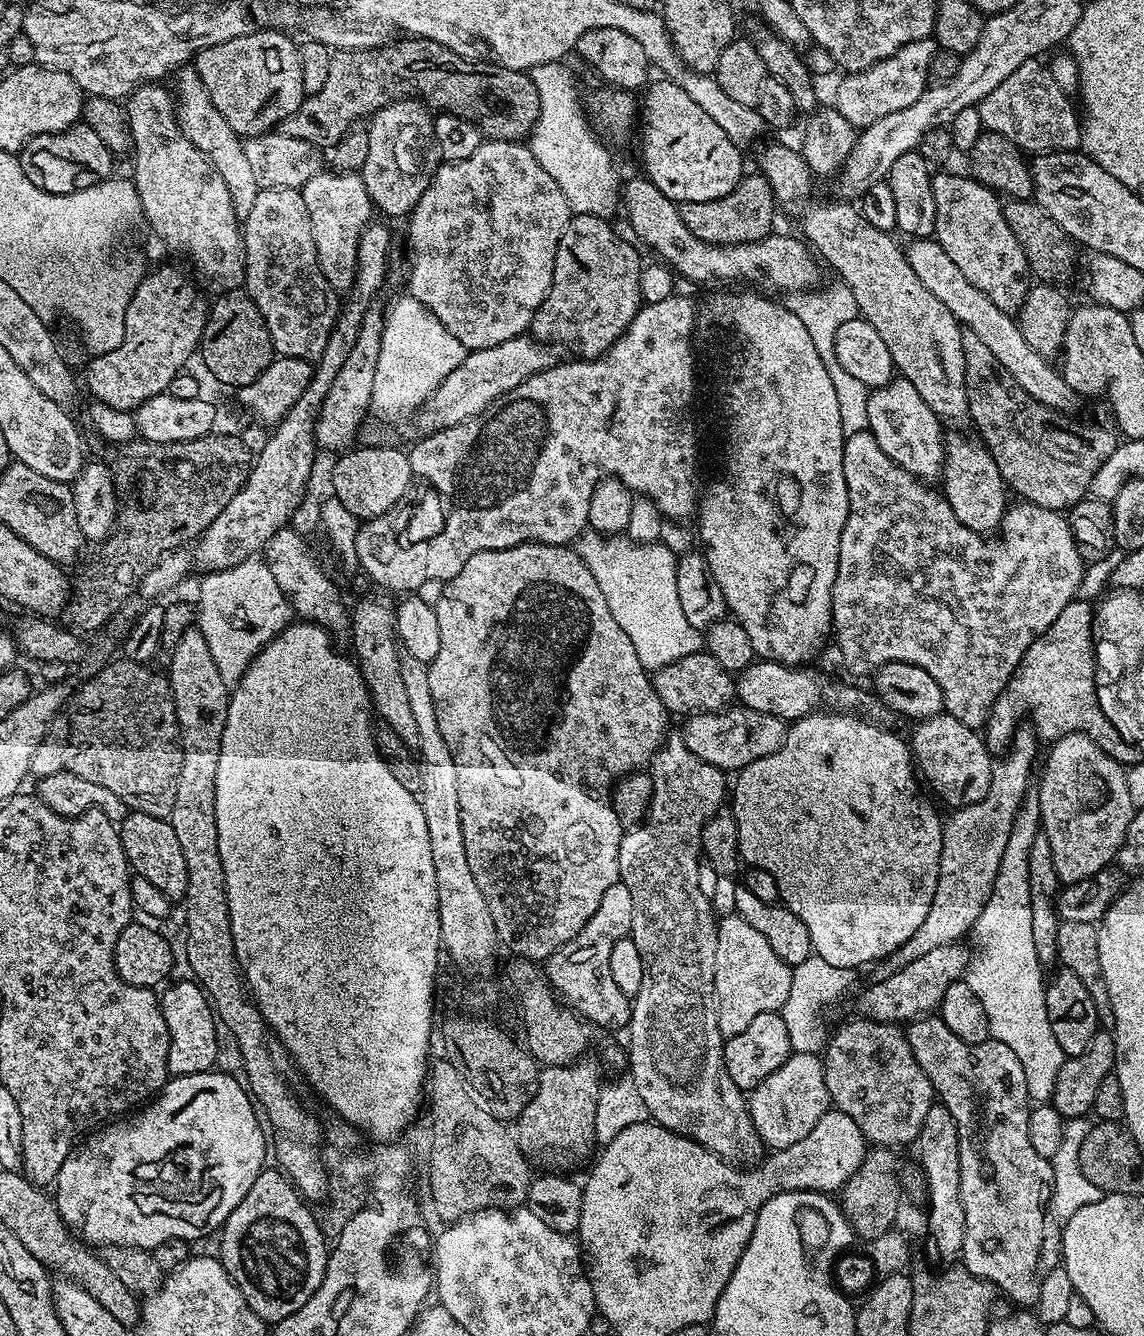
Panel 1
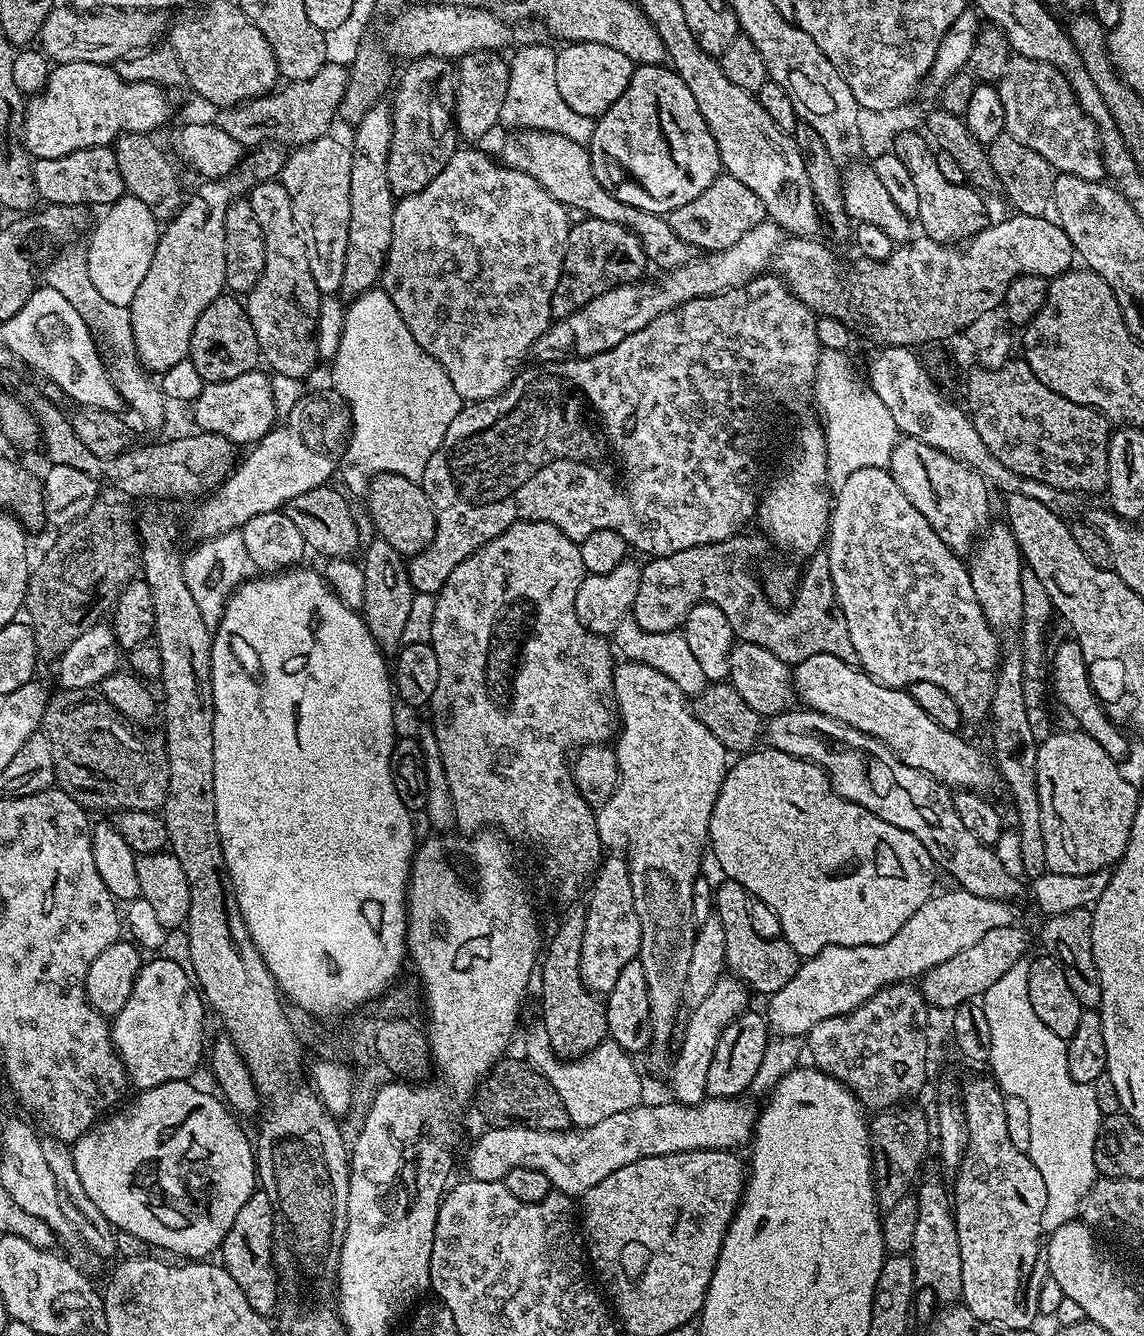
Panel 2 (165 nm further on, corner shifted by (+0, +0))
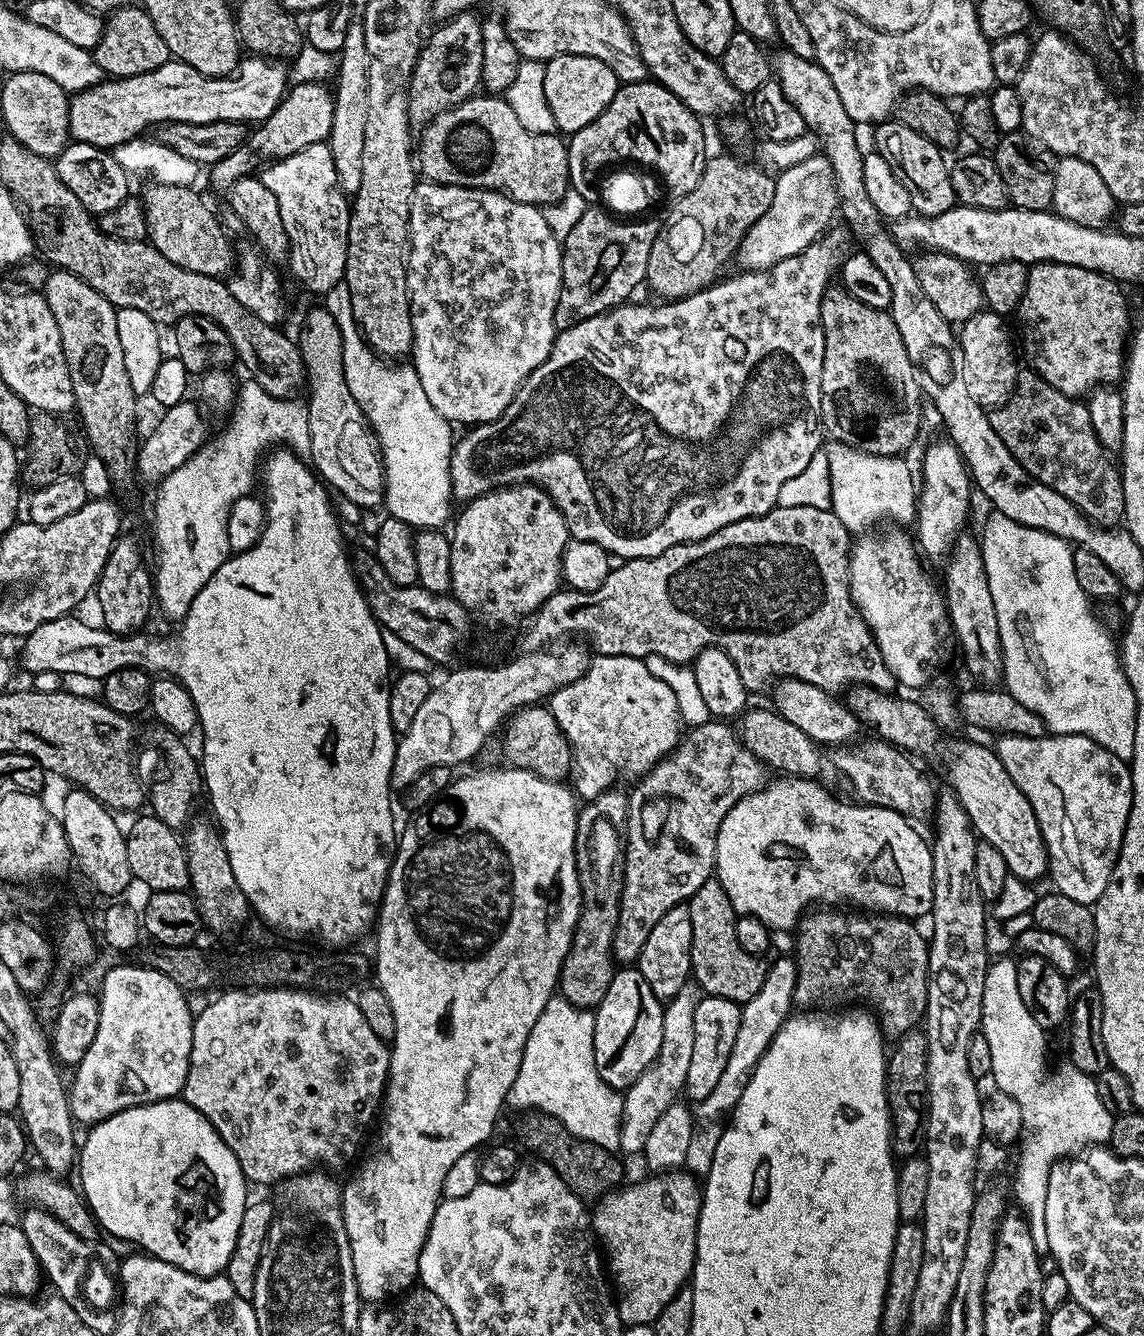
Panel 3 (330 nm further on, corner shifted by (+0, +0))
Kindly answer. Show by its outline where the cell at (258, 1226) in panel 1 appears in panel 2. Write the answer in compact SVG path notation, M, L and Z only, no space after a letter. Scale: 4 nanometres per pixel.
M262 1190L253 1192L246 1206L238 1210L238 1218L234 1218L222 1245L223 1268L234 1282L238 1282L242 1294L246 1294L246 1302L250 1302L256 1313L265 1318L271 1317L271 1312L273 1315L278 1308L278 1277L272 1263L272 1214L268 1195Z

